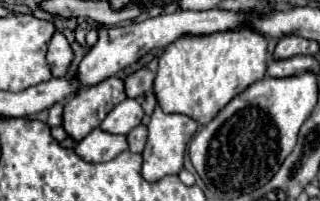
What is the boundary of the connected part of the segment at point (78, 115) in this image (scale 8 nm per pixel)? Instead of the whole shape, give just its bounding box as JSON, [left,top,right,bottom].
[63,77,125,141]

